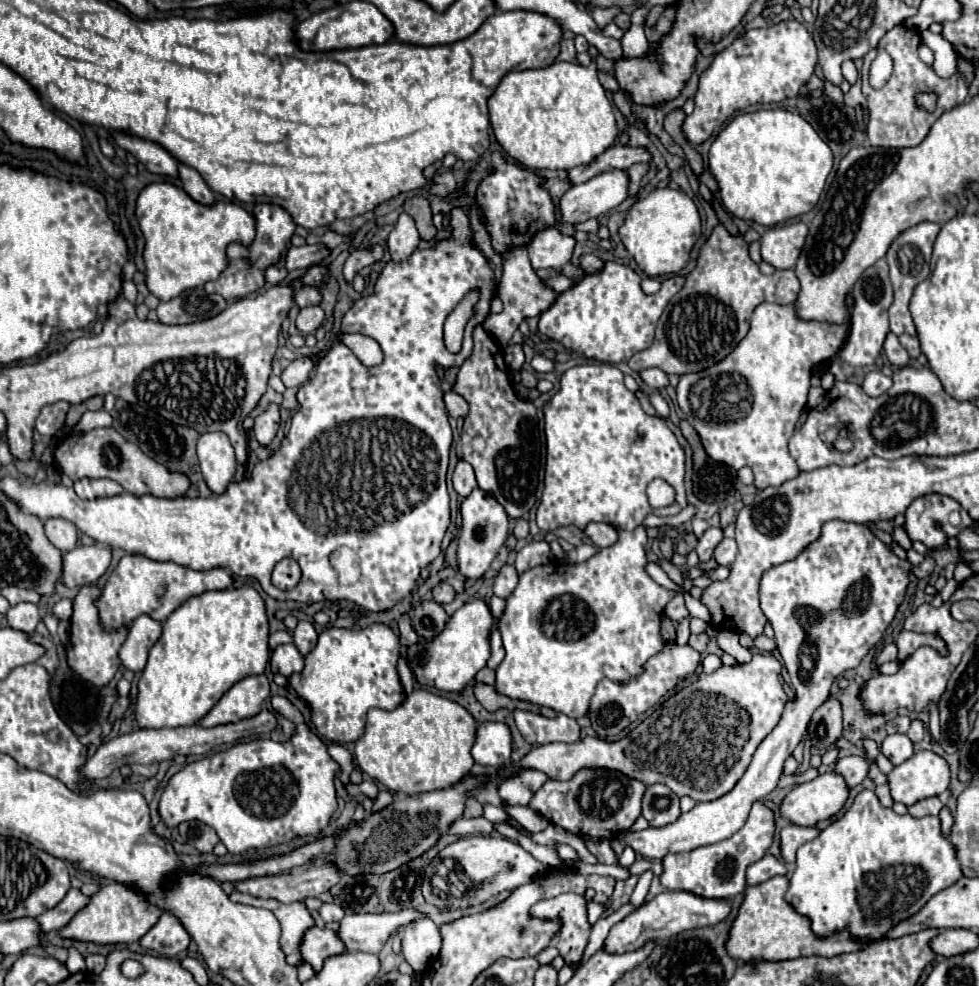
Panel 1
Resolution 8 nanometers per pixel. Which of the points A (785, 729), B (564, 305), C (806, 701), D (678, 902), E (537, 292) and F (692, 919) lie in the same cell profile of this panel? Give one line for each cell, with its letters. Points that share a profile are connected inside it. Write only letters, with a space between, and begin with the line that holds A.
A C
B
D F
E

